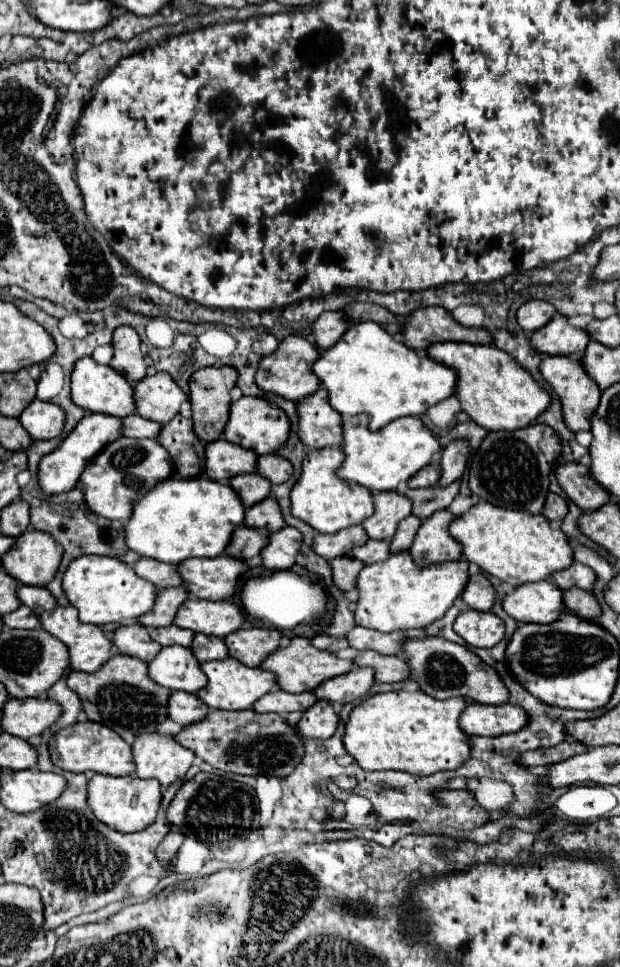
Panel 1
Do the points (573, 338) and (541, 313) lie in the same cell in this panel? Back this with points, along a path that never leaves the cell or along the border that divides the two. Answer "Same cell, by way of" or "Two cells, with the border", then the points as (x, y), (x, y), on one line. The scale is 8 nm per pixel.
Two cells, with the border (529, 335), (533, 331), (537, 331), (537, 329), (547, 325), (556, 312)

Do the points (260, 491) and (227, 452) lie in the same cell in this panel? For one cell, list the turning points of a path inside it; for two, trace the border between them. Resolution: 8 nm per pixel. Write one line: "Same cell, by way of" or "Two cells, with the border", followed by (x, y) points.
Two cells, with the border (228, 482), (229, 479), (232, 479), (237, 475), (251, 474), (256, 472)

